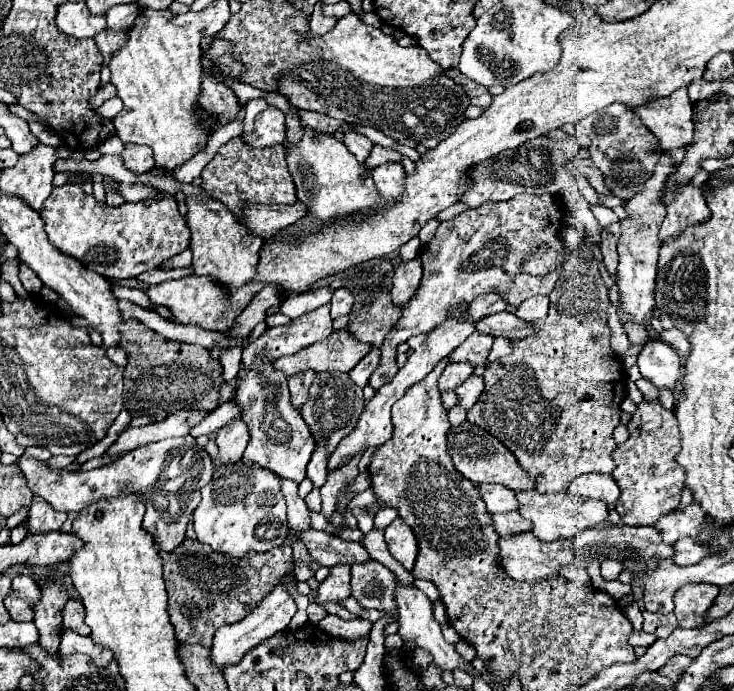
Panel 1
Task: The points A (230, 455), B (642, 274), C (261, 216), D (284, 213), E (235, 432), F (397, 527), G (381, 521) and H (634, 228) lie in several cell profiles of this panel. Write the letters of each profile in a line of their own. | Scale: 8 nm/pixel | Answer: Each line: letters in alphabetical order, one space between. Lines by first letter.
A E
B H
C D
F
G

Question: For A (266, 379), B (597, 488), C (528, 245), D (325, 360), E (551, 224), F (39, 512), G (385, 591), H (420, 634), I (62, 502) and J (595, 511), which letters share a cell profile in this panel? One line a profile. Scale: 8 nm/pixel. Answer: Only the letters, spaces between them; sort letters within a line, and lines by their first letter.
A
B
C E
D
F
G
H
I
J

